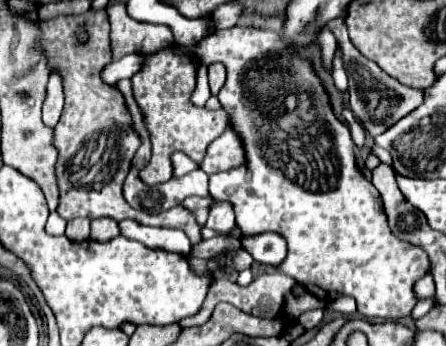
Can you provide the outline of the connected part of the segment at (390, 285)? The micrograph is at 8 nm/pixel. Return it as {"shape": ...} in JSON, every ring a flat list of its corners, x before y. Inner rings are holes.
{"shape":[[239,25,203,37,195,45,195,55,201,63,219,61,227,67,227,81,219,93,219,101,229,115,229,123,233,123,233,131,241,135,247,157,245,165,211,175,209,195,233,205,237,227,243,235,263,231,283,235,289,253,279,271,293,277,321,301,349,295,357,301,357,311,369,319,401,319,411,315,419,301,413,285,429,271,429,257,421,247,401,241,391,233,381,195,359,169,349,127,335,117,329,93,311,61,303,55,293,55,279,33]]}

